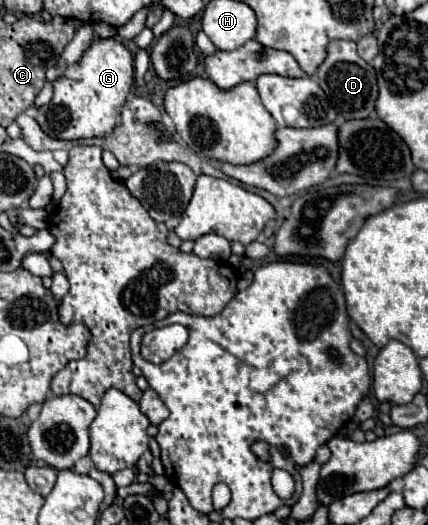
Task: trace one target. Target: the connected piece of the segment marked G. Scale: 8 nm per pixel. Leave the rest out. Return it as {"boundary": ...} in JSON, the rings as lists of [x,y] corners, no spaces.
{"boundary":[[[94,38],[86,48],[82,58],[68,66],[64,76],[54,82],[54,98],[48,106],[38,108],[38,124],[52,138],[78,140],[78,138],[94,138],[108,136],[120,114],[126,96],[130,94],[134,82],[134,56],[130,50],[118,40],[112,38]]]}

